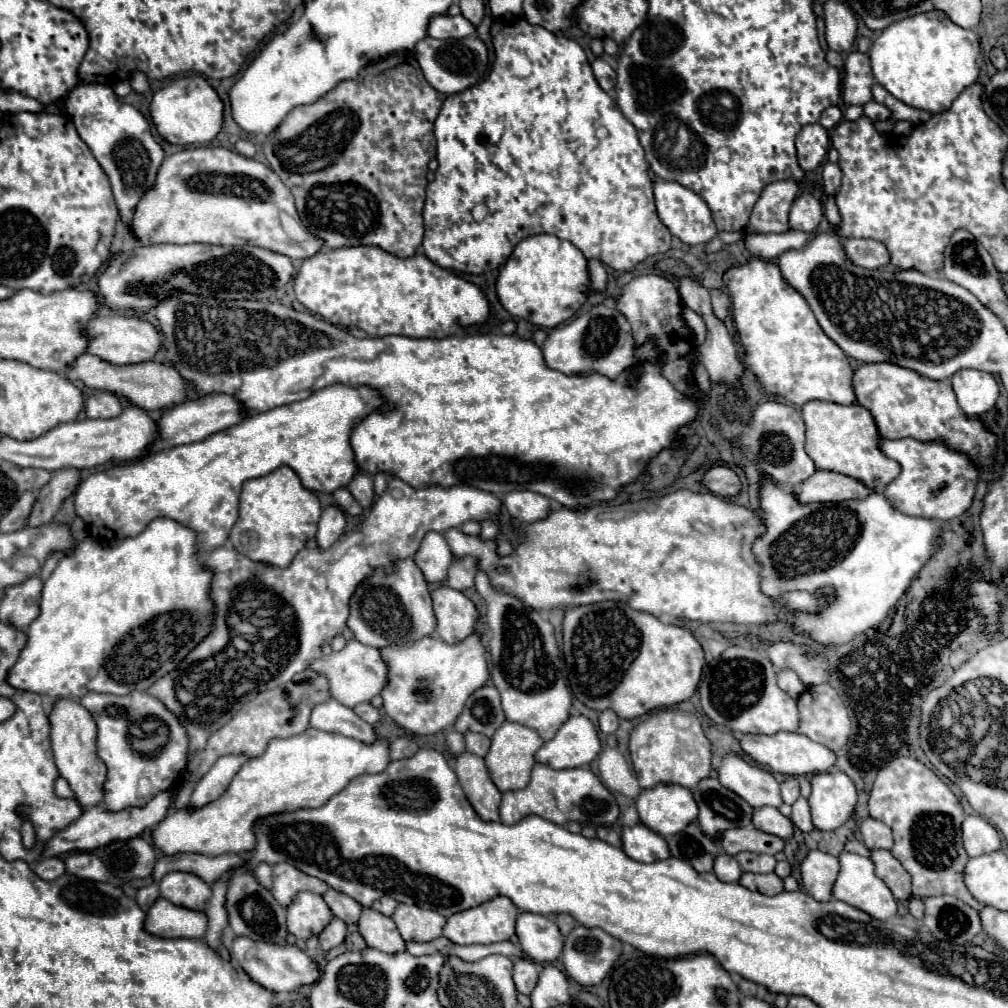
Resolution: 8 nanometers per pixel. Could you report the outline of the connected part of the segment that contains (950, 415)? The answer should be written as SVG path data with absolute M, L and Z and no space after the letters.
M886 361L860 365L854 371L852 387L856 401L872 413L880 435L892 439L916 437L916 441L944 441L948 449L968 455L978 469L992 467L998 437L982 423L982 419L972 419L962 413L948 383L928 379L912 369L904 369Z

